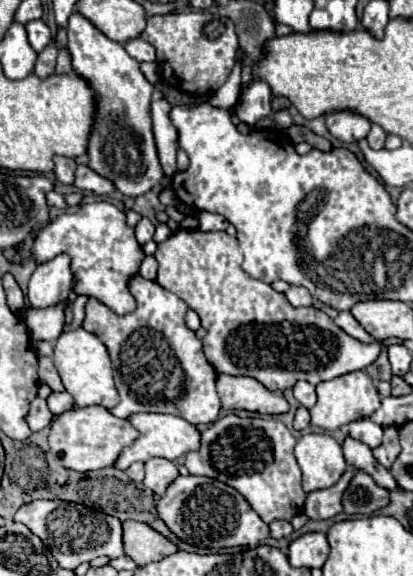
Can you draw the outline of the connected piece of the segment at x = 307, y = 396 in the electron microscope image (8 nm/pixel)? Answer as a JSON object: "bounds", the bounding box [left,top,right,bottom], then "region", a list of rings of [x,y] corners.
{"bounds":[293,381,317,409],"region":[[[297,381],[295,387],[293,387],[293,393],[295,393],[295,399],[305,407],[305,409],[311,409],[317,401],[317,395],[315,395],[315,387],[307,381]]]}

